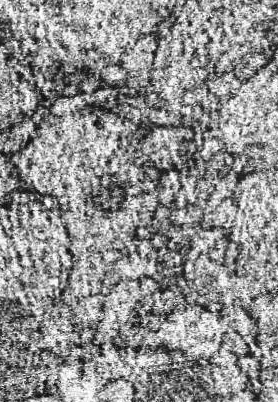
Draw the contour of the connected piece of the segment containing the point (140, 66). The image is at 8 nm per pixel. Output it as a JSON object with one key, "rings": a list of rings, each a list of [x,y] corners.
{"rings":[[[146,34],[132,44],[132,48],[128,50],[122,62],[122,68],[128,72],[128,76],[148,78],[152,62],[154,62],[156,46],[158,46],[158,38],[154,34]]]}

